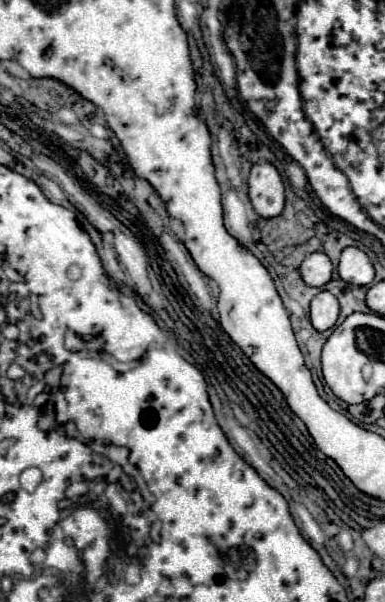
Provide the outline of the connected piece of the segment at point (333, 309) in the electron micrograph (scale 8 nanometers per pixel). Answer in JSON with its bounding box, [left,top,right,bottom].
[311,292,339,332]

